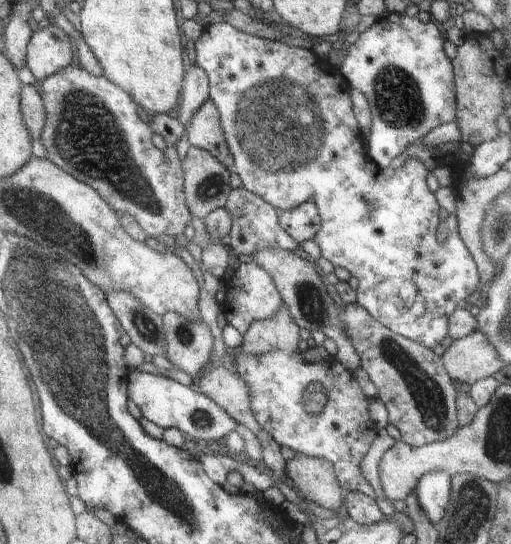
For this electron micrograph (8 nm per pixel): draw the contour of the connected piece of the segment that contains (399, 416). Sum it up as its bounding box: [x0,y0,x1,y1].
[338,302,458,446]

